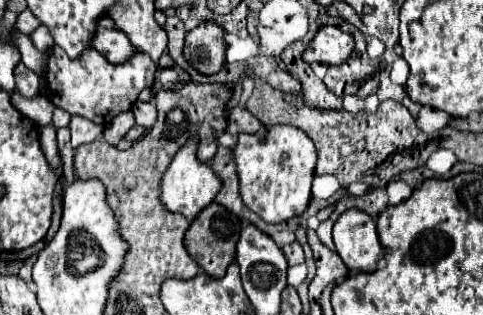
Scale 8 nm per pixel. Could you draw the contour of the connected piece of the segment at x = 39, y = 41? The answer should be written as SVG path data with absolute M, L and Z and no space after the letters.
M42 25L30 35L30 41L34 43L34 47L38 47L38 51L48 51L54 47L54 39L52 39L48 27L42 27Z

